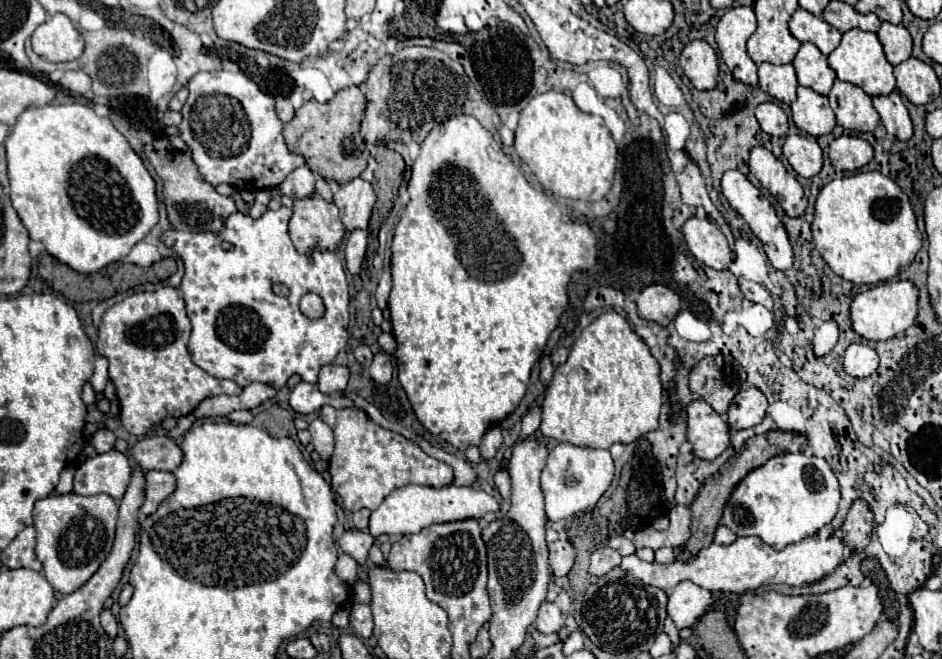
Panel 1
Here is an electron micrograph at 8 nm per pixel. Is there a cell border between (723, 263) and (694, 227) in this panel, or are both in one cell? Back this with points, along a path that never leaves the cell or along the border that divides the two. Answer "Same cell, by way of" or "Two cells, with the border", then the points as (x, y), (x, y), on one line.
Same cell, by way of (704, 246)

